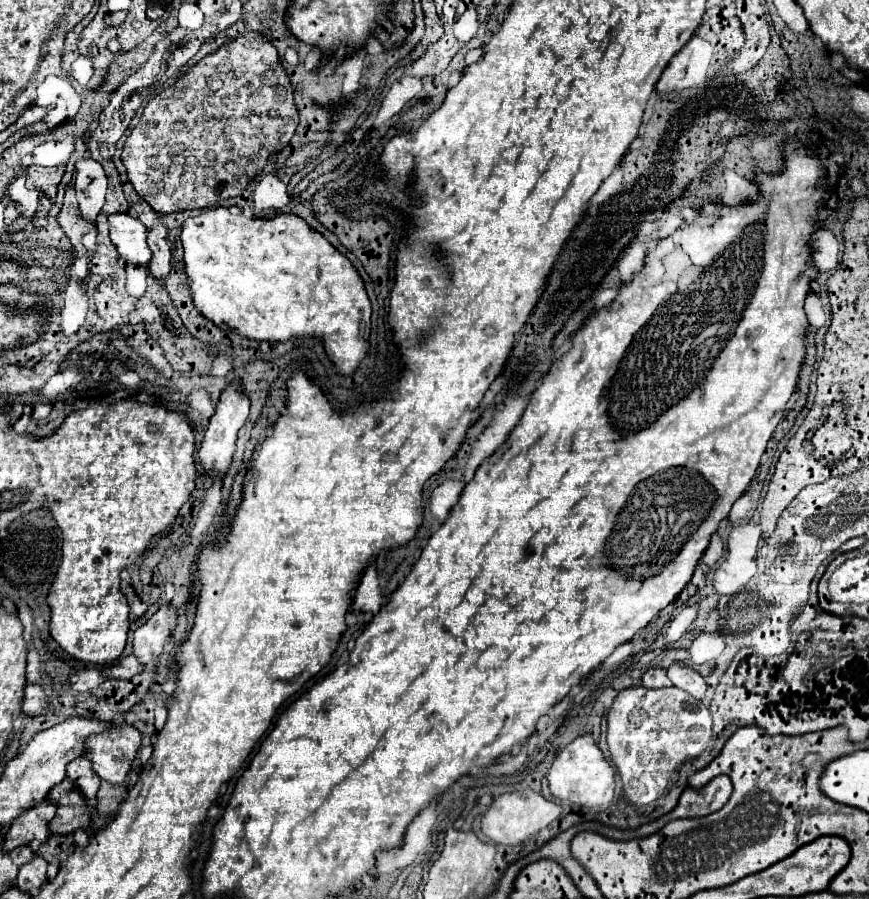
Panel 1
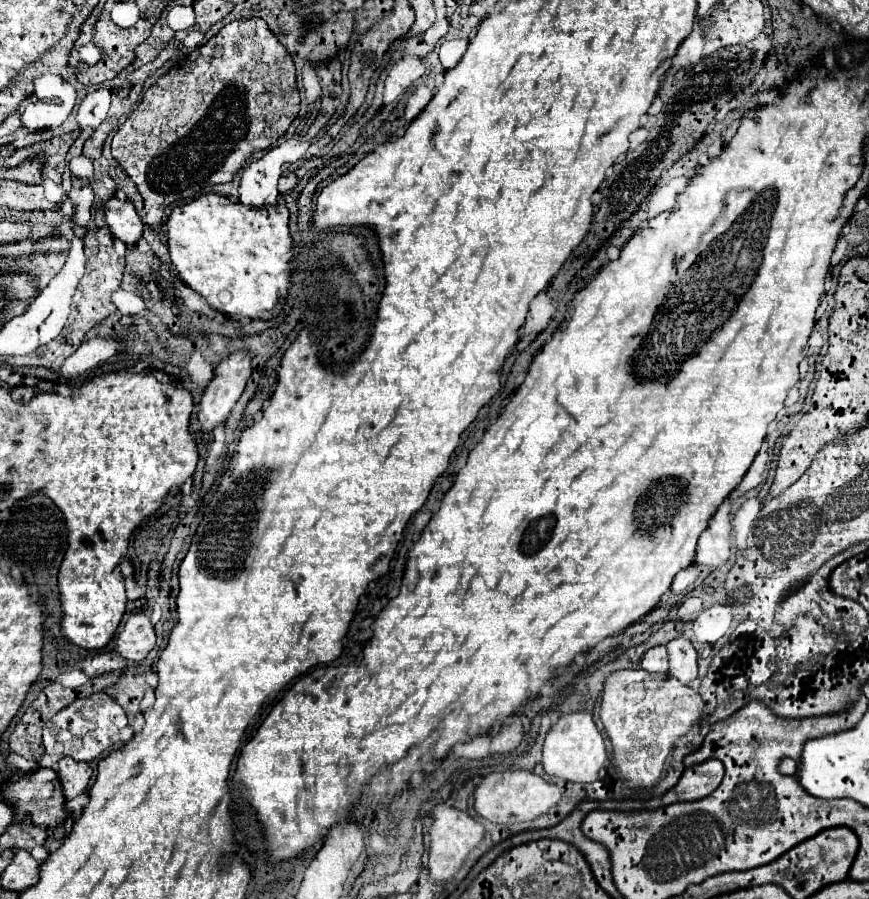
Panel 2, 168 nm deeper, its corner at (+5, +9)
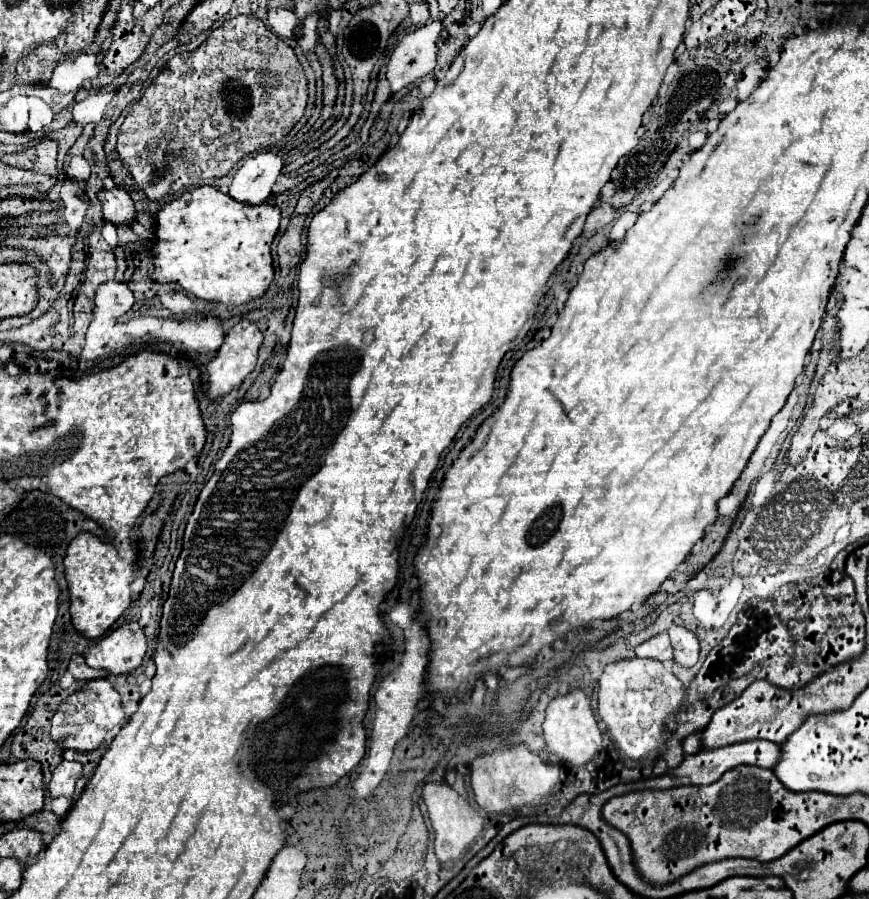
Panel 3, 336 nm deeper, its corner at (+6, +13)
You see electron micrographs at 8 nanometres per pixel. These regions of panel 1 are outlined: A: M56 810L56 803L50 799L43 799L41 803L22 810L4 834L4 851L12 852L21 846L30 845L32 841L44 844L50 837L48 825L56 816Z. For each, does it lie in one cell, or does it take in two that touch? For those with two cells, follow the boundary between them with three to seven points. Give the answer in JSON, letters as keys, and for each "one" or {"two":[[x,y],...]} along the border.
{"A":"one"}

